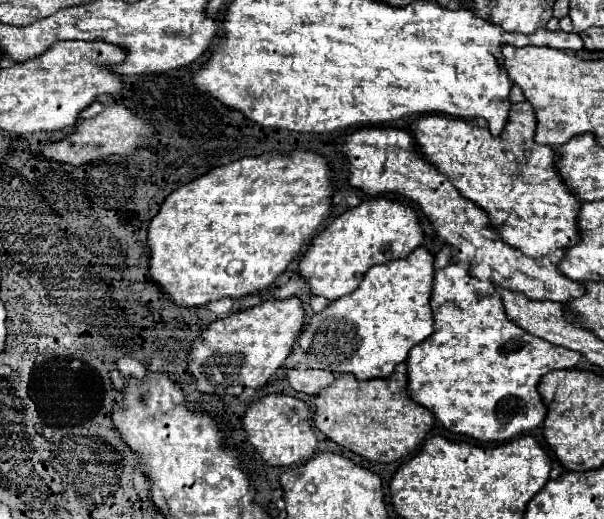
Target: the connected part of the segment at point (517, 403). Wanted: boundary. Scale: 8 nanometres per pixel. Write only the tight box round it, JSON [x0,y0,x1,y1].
[406,264,580,442]

